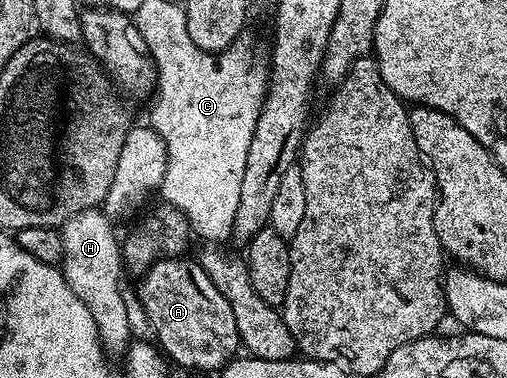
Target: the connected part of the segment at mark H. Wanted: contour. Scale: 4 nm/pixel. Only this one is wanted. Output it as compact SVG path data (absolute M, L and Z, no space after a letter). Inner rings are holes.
M90 209L75 213L66 223L61 224L63 257L59 270L71 293L83 301L87 313L97 326L97 336L101 338L102 348L106 352L124 352L130 346L129 307L125 304L125 295L121 292L121 271L123 256L119 235L113 232L114 220L101 209Z

